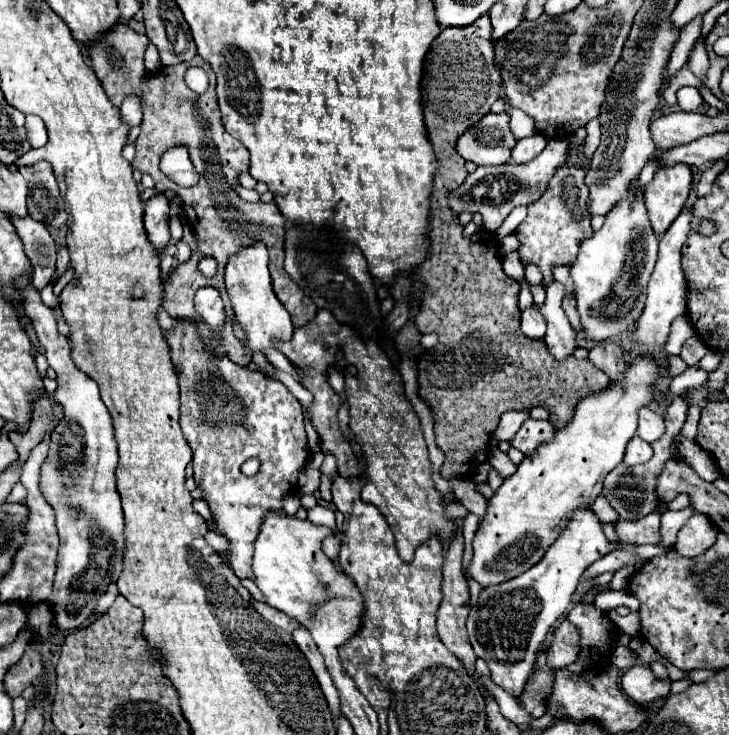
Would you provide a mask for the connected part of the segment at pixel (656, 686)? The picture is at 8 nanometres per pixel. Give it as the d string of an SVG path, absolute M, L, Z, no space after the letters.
M634 665L622 675L622 689L636 705L646 705L658 697L666 697L670 693L670 681L656 679L650 667Z

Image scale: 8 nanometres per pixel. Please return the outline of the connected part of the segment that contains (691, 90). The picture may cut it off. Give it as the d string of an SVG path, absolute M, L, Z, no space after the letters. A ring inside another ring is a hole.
M682 87L676 93L676 97L678 97L679 108L685 112L697 111L703 103L702 96L695 87Z

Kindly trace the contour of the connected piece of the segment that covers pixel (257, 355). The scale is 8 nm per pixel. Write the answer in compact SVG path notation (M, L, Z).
M254 352L252 354L252 361L258 366L262 373L270 376L271 378L275 378L274 367L261 352Z

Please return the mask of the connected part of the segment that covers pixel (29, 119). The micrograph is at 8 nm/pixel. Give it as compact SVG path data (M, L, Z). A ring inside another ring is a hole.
M26 115L25 129L32 148L39 148L46 144L48 140L47 130L44 122L38 116Z

